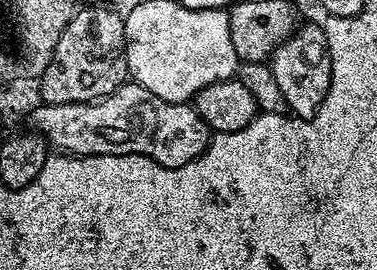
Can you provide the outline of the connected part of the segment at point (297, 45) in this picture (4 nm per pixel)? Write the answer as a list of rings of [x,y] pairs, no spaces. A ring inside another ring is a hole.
[[[310,23],[299,26],[270,56],[272,77],[286,98],[286,106],[297,118],[311,119],[320,109],[330,84],[330,54],[326,48],[325,26]]]

